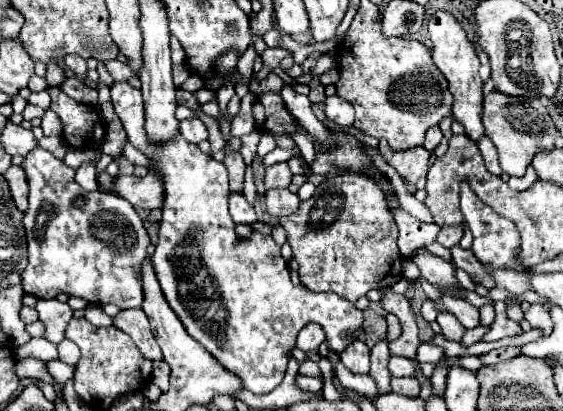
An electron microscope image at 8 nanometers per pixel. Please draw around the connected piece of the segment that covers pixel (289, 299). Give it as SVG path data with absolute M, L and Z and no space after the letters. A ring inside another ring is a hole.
M128 81L112 83L110 95L116 115L120 117L128 133L128 141L132 141L132 145L138 151L142 151L148 159L152 159L158 173L164 177L166 185L166 199L162 207L164 215L160 223L158 245L152 259L162 293L168 305L178 315L178 319L182 321L182 325L186 327L188 335L194 337L226 371L240 377L244 389L256 395L270 393L282 383L288 361L292 357L292 349L296 345L296 335L304 325L312 321L322 325L328 349L340 355L354 341L354 335L362 325L362 311L358 311L350 301L344 301L340 295L334 293L312 293L310 289L294 289L290 281L288 263L282 259L280 245L272 239L272 235L262 235L258 231L252 231L248 239L240 239L236 235L234 221L228 213L228 171L224 163L202 153L198 145L188 143L182 135L176 135L176 139L170 139L160 145L150 143L144 133L142 95ZM180 253L192 253L192 261ZM208 275L214 279L216 291L222 299L208 299Z

